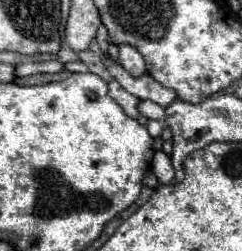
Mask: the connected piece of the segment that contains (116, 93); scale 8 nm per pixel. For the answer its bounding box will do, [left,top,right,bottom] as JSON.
[108,79,138,119]

